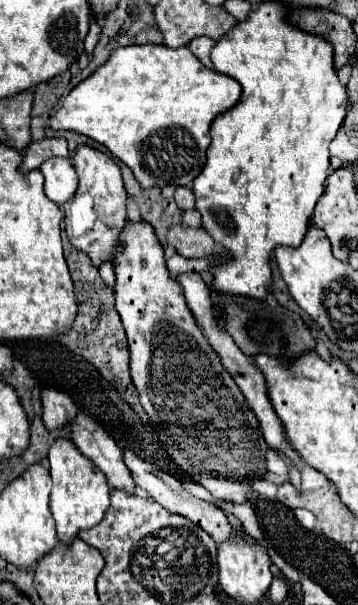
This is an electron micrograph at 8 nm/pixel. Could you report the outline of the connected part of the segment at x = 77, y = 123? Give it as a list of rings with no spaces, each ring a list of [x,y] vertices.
[[[153,43],[153,45],[129,45],[129,47],[121,47],[121,49],[113,51],[111,57],[109,57],[109,61],[107,61],[105,65],[101,65],[93,75],[89,75],[87,79],[83,79],[83,81],[65,97],[63,107],[61,107],[61,109],[55,113],[55,117],[51,119],[51,127],[53,127],[53,129],[61,129],[61,131],[69,129],[69,131],[83,133],[83,135],[95,139],[97,143],[105,145],[115,157],[119,157],[119,159],[133,171],[135,179],[137,179],[139,185],[145,187],[145,189],[147,189],[147,187],[161,187],[161,189],[163,189],[163,187],[167,187],[167,185],[185,185],[185,187],[189,187],[189,185],[193,183],[193,179],[201,173],[203,165],[205,165],[205,151],[207,151],[207,147],[209,147],[209,143],[211,143],[211,135],[209,135],[211,123],[215,121],[217,115],[225,113],[227,109],[233,109],[235,103],[239,103],[241,91],[243,91],[243,89],[241,89],[241,85],[239,85],[235,79],[231,79],[231,77],[227,77],[227,75],[223,75],[223,73],[217,73],[215,69],[203,67],[201,61],[197,61],[197,57],[193,57],[193,53],[191,53],[187,47],[169,49],[169,47],[165,47],[165,45],[155,45],[155,43]]]

